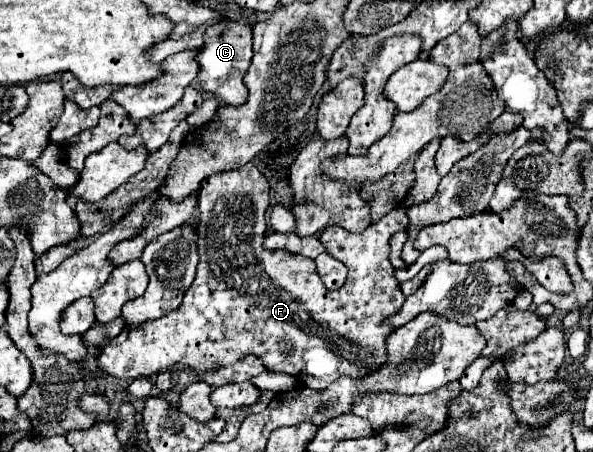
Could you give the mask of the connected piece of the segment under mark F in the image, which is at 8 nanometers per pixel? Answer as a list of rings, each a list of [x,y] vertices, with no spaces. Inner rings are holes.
[[[249,163],[249,165],[243,165],[239,169],[233,169],[233,171],[221,171],[221,173],[215,173],[211,177],[207,177],[199,189],[199,225],[197,225],[197,249],[199,249],[199,265],[197,265],[197,275],[193,279],[193,285],[191,289],[187,289],[185,293],[185,301],[181,305],[181,309],[175,309],[171,311],[167,317],[159,319],[159,321],[151,321],[147,325],[141,325],[139,329],[123,329],[117,337],[109,339],[109,343],[105,345],[105,349],[101,351],[99,355],[99,367],[105,371],[105,373],[111,373],[119,379],[135,379],[135,377],[149,377],[149,375],[155,375],[163,369],[167,369],[169,365],[187,365],[195,371],[209,371],[209,369],[219,369],[219,367],[225,367],[225,365],[233,365],[235,361],[247,357],[247,355],[255,355],[267,371],[271,373],[287,373],[291,377],[297,379],[299,385],[303,387],[311,387],[311,389],[323,389],[327,387],[329,383],[333,383],[335,379],[347,375],[347,377],[363,377],[367,373],[373,373],[375,369],[379,369],[381,361],[385,361],[385,349],[383,349],[383,341],[387,337],[387,333],[393,331],[393,327],[389,325],[383,325],[383,319],[389,317],[391,313],[395,313],[395,309],[399,309],[399,305],[403,305],[405,301],[405,295],[401,293],[399,289],[399,283],[393,275],[393,267],[389,263],[389,237],[397,231],[403,231],[407,229],[407,215],[405,215],[405,205],[399,205],[395,207],[391,213],[387,213],[381,221],[377,223],[371,223],[363,233],[349,233],[345,231],[343,227],[327,227],[325,231],[321,231],[319,239],[321,243],[325,245],[327,253],[335,259],[341,259],[341,263],[347,265],[349,269],[349,275],[347,275],[347,281],[341,289],[337,291],[329,291],[325,289],[325,285],[321,285],[319,281],[319,275],[315,273],[315,263],[313,259],[305,259],[305,257],[299,257],[299,255],[293,255],[293,253],[287,253],[287,251],[267,251],[263,249],[263,237],[265,237],[265,211],[269,207],[269,183],[267,179],[259,173],[259,169]]]

